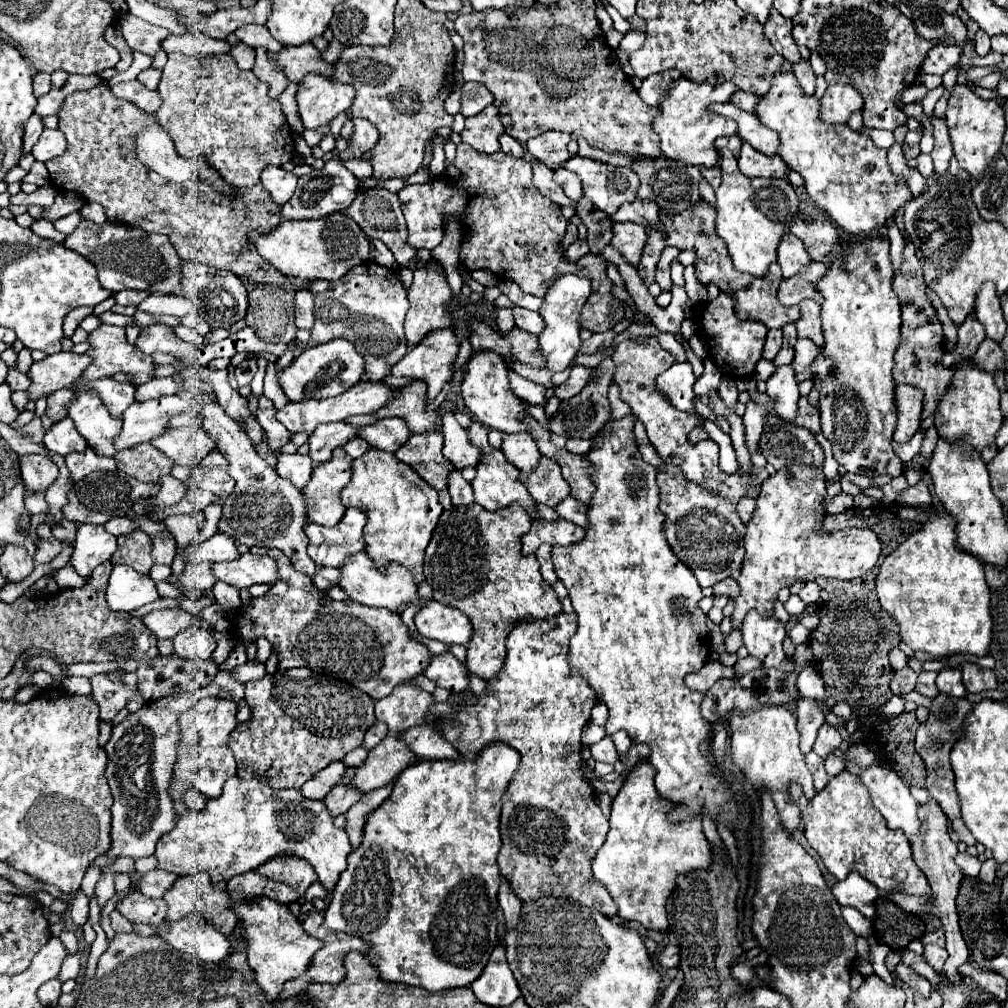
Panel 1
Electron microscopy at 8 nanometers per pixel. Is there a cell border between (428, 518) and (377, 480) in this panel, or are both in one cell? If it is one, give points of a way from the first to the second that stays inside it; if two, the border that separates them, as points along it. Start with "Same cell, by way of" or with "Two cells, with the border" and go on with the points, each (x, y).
Same cell, by way of (390, 513)

